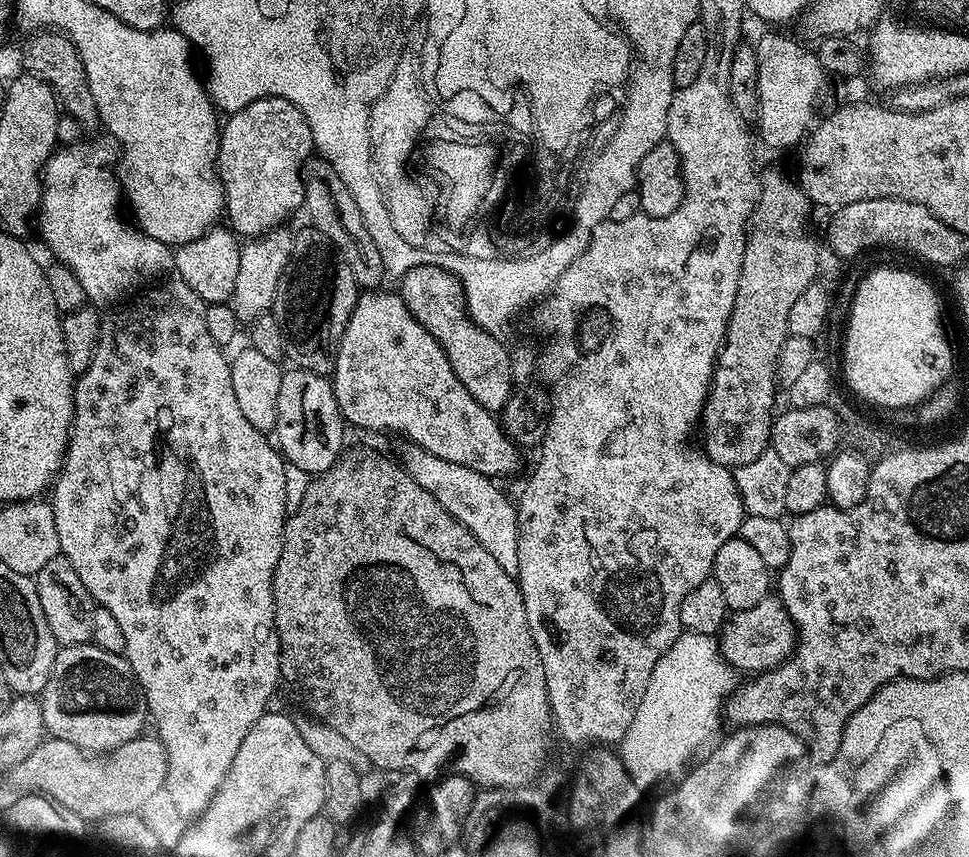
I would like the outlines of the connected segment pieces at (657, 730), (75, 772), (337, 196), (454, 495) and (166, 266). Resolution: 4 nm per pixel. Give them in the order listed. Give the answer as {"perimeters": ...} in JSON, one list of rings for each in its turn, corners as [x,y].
{"perimeters":[[[[681,631],[670,650],[666,650],[666,654],[662,654],[662,658],[654,666],[654,674],[650,674],[650,683],[646,685],[646,694],[642,694],[642,702],[634,714],[634,722],[630,722],[630,730],[626,730],[624,739],[618,745],[618,755],[634,786],[648,790],[659,784],[671,785],[679,782],[689,768],[712,751],[721,735],[724,702],[738,684],[736,676],[738,677],[737,669],[725,662],[716,636]]],[[[141,734],[130,742],[118,746],[113,752],[93,754],[84,752],[74,742],[62,742],[55,738],[46,738],[37,748],[18,766],[14,766],[6,773],[7,783],[21,793],[34,792],[47,796],[53,804],[74,814],[82,822],[96,820],[102,822],[106,818],[114,818],[118,814],[139,813],[156,795],[164,792],[164,780],[168,776],[168,762],[166,750],[162,742],[155,735]]],[[[319,154],[308,157],[308,161],[304,163],[304,169],[302,170],[302,178],[304,179],[304,202],[302,208],[305,213],[308,211],[307,223],[315,226],[320,232],[324,232],[326,238],[332,240],[336,249],[343,256],[344,261],[350,266],[350,274],[354,274],[357,285],[361,289],[379,289],[383,285],[380,283],[386,280],[382,254],[378,254],[378,246],[374,246],[374,238],[370,238],[370,230],[366,230],[366,222],[362,222],[358,206],[352,201],[352,195],[346,191],[346,182],[342,182],[342,178],[338,178],[338,174],[334,174],[330,162],[326,162],[324,157]]],[[[405,443],[404,460],[402,468],[411,476],[418,486],[422,486],[430,494],[434,494],[445,510],[455,518],[468,531],[475,540],[502,566],[502,570],[515,573],[518,570],[518,538],[520,527],[516,517],[517,505],[508,501],[508,496],[500,488],[495,488],[489,477],[478,474],[466,466],[458,466],[454,462],[446,462],[446,458],[438,458],[430,454],[425,448],[419,448],[417,444]]],[[[92,140],[89,144],[72,144],[69,148],[61,147],[53,152],[42,173],[44,197],[40,199],[38,213],[38,232],[40,228],[40,236],[44,239],[45,246],[52,251],[51,255],[55,259],[61,260],[66,266],[70,266],[70,270],[74,270],[78,282],[82,282],[82,290],[86,290],[89,301],[96,306],[112,304],[143,284],[151,285],[167,277],[174,268],[174,252],[169,245],[158,242],[158,238],[150,238],[135,223],[127,224],[120,217],[122,184],[117,173],[115,176],[108,165],[112,160],[113,148],[111,143],[108,144]]]]}

